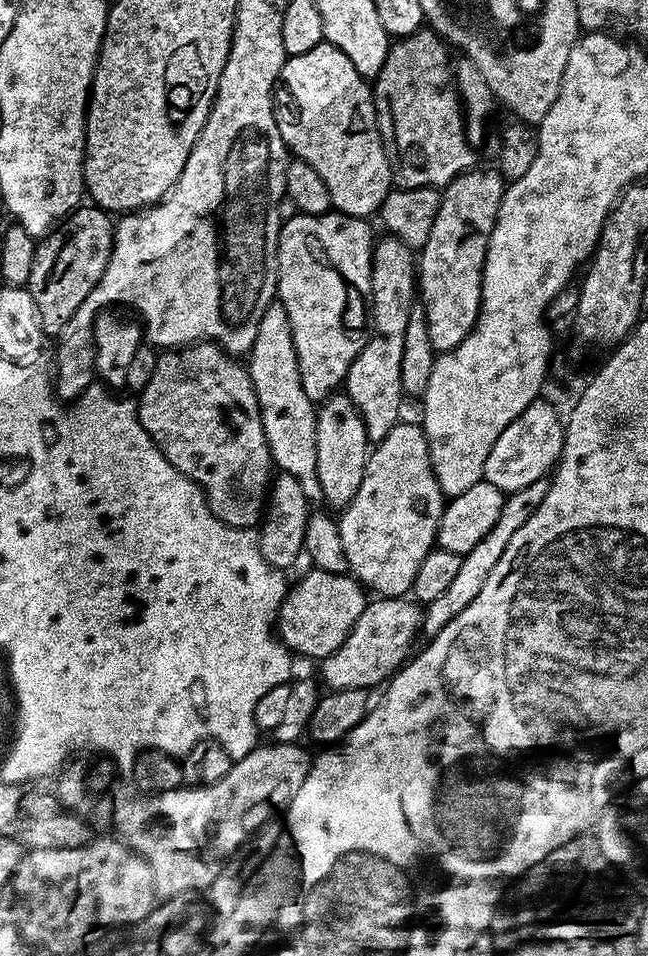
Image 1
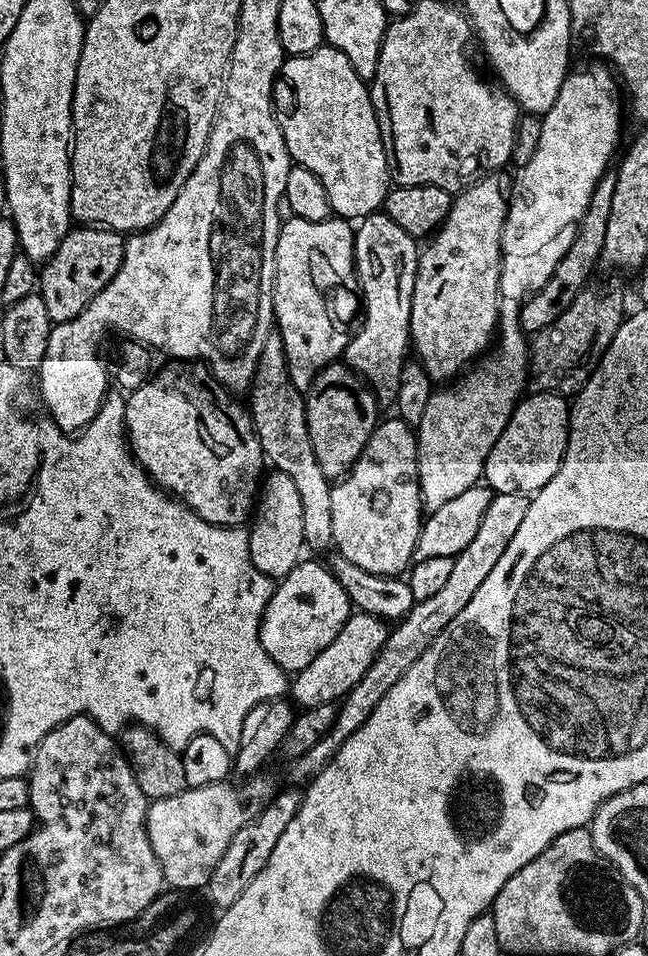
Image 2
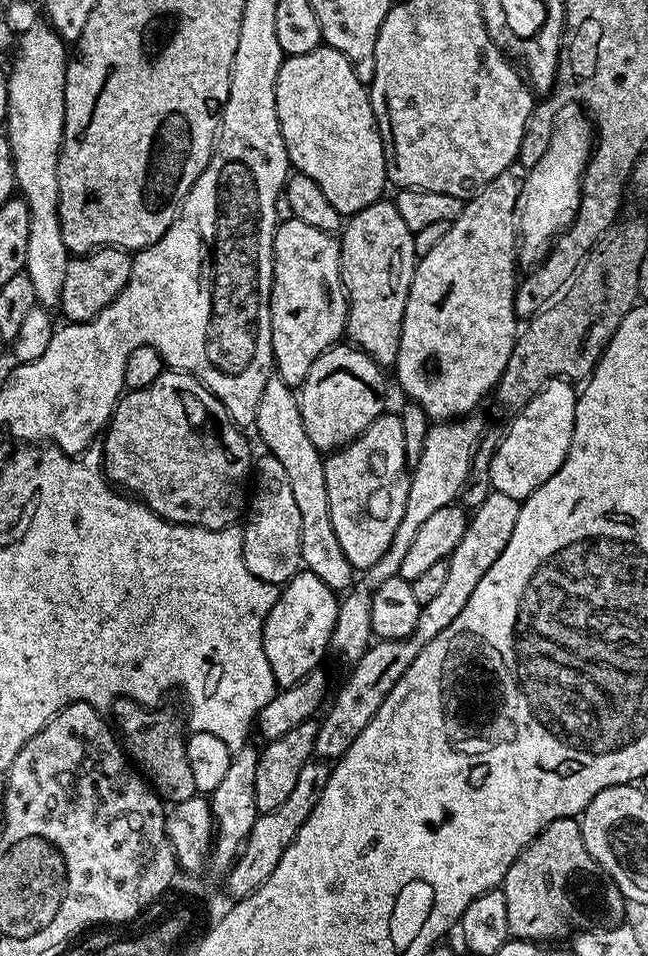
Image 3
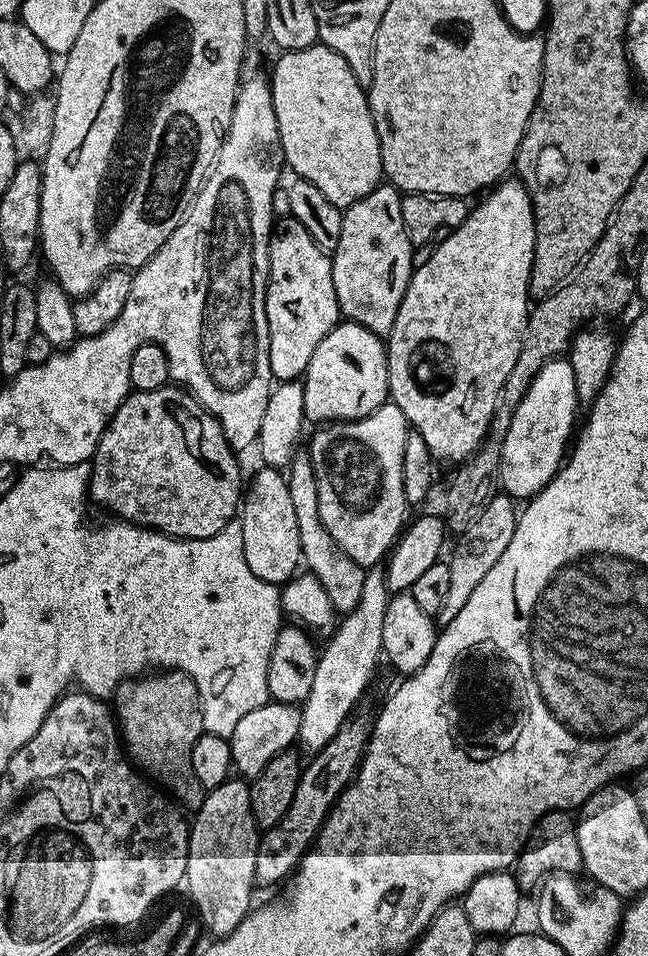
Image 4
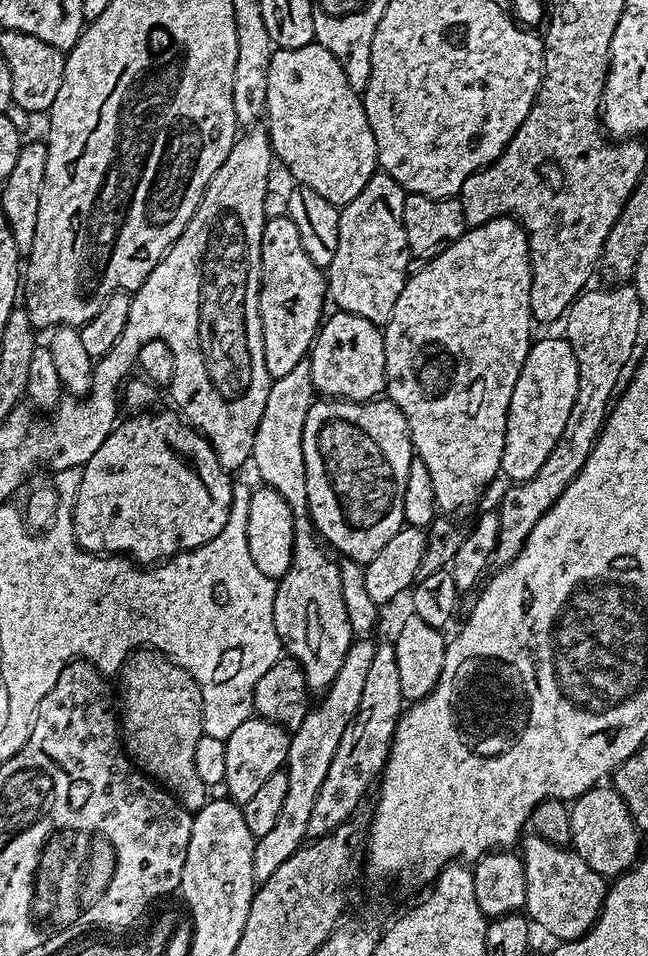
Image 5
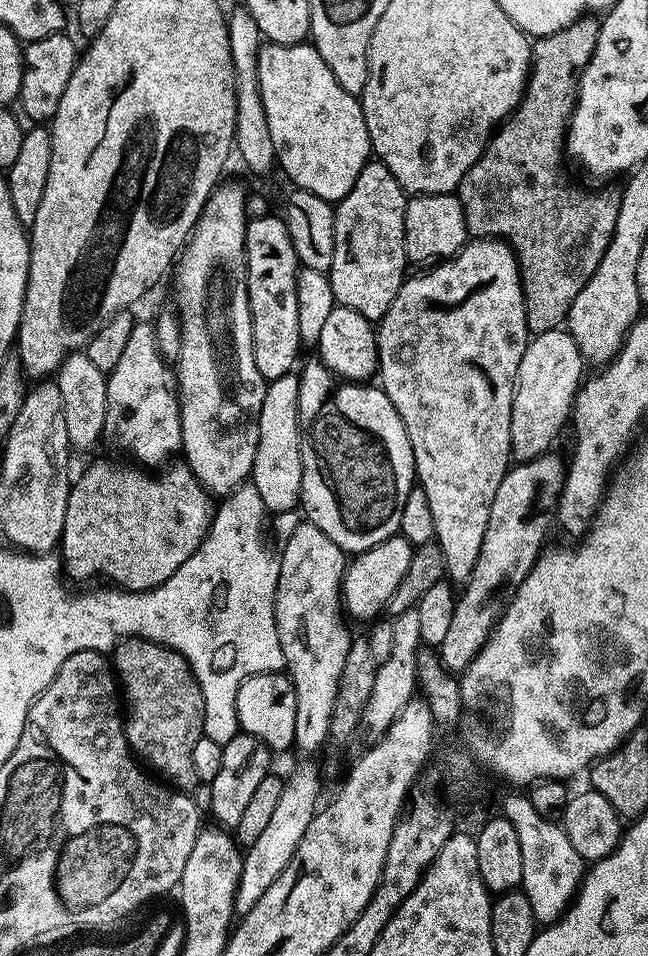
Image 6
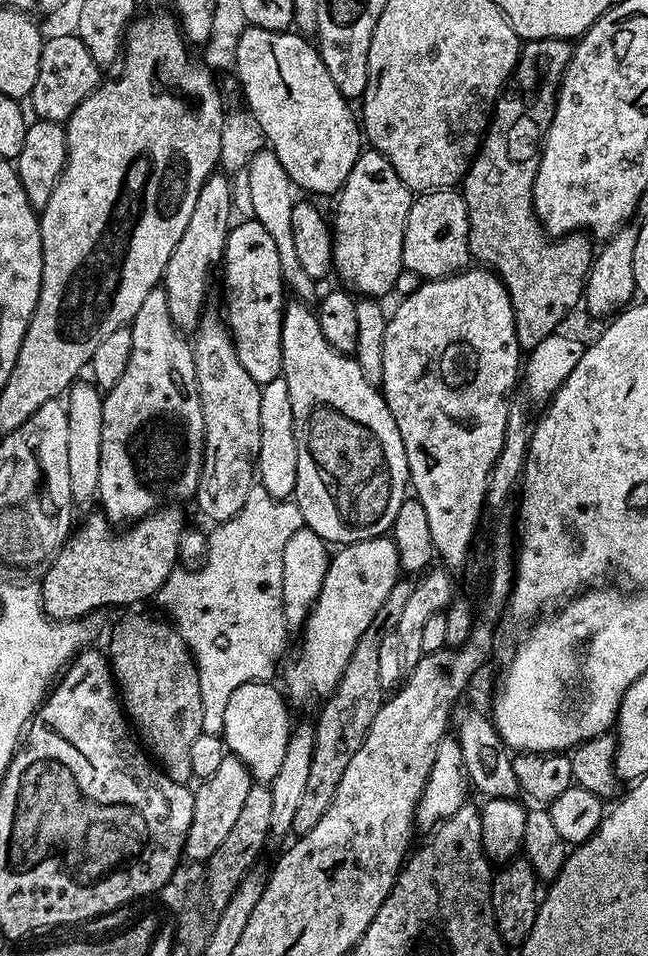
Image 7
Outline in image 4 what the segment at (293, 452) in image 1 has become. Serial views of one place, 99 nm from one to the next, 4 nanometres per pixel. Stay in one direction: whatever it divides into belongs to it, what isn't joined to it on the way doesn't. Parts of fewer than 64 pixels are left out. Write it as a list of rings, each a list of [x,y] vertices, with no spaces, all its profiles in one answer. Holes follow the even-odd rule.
[[[296,454],[286,468],[286,477],[295,509],[295,521],[298,522],[303,567],[314,578],[318,578],[318,582],[322,582],[322,590],[326,590],[326,598],[330,598],[330,606],[337,614],[354,610],[354,606],[358,606],[358,598],[362,598],[362,582],[366,570],[358,562],[354,562],[354,558],[350,558],[346,554],[346,550],[342,550],[342,546],[338,546],[338,542],[334,542],[334,538],[330,538],[330,530],[326,530],[326,526],[322,522],[322,514],[318,514],[318,482],[314,478],[314,466],[311,458],[307,454]]]

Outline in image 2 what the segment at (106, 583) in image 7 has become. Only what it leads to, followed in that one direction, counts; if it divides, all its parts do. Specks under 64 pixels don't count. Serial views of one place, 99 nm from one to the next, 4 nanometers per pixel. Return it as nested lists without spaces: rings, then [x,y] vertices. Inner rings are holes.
[[[173,359],[168,363],[172,364],[166,365],[165,368],[157,367],[142,387],[127,393],[124,401],[124,430],[126,443],[132,449],[132,456],[139,462],[141,468],[148,473],[149,478],[152,479],[152,483],[157,488],[164,489],[165,492],[175,497],[179,503],[186,505],[190,510],[194,510],[194,514],[198,514],[198,518],[202,518],[211,524],[220,524],[224,528],[234,528],[243,525],[245,523],[243,520],[246,519],[245,521],[247,521],[253,515],[254,505],[257,503],[258,489],[262,483],[262,473],[266,468],[264,451],[260,445],[259,438],[256,437],[256,428],[252,424],[249,409],[245,405],[243,408],[236,401],[239,399],[217,380],[207,364],[202,364],[199,360],[177,359]]]

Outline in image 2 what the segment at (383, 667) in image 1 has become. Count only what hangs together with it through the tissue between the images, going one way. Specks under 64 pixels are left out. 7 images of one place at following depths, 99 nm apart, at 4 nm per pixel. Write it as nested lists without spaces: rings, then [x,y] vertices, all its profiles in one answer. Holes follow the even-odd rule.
[[[359,610],[353,611],[342,630],[338,630],[338,638],[334,638],[326,650],[318,653],[310,666],[291,677],[291,703],[296,706],[301,704],[299,707],[307,710],[319,704],[332,704],[347,696],[350,689],[366,674],[368,667],[376,661],[376,653],[388,641],[388,634],[385,621]]]

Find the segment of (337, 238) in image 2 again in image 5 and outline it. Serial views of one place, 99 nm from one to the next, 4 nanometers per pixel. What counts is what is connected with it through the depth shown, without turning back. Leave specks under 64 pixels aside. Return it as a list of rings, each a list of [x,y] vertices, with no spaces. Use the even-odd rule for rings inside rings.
[[[287,215],[265,219],[260,255],[260,317],[266,370],[273,381],[290,373],[311,353],[316,333],[326,316],[324,300],[326,304],[325,273],[310,262],[298,226]]]

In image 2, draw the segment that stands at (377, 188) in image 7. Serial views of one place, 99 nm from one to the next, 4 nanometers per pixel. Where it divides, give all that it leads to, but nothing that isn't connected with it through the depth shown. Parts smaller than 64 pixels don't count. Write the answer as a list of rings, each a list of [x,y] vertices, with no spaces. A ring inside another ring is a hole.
[[[383,210],[365,216],[354,231],[356,281],[360,284],[364,325],[353,331],[342,360],[368,383],[381,405],[391,405],[398,394],[402,366],[410,356],[410,306],[414,298],[418,244]]]

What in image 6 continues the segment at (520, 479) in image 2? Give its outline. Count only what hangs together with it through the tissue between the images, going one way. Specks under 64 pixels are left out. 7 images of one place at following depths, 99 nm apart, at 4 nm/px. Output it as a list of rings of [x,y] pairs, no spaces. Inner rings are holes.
[[[563,327],[529,339],[526,354],[522,354],[522,362],[518,362],[516,389],[512,395],[510,442],[512,455],[517,461],[532,460],[553,447],[551,444],[555,442],[556,435],[569,423],[572,403],[576,401],[576,391],[585,375],[584,368],[583,354]]]

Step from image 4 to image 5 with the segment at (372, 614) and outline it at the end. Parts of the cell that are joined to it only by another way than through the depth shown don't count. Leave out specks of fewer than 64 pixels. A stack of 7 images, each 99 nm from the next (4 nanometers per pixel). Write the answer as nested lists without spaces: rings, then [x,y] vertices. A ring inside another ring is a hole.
[[[372,638],[353,639],[346,654],[346,662],[342,662],[342,670],[338,670],[334,682],[319,697],[320,705],[317,708],[316,705],[309,707],[306,718],[302,718],[302,726],[298,726],[298,730],[291,733],[286,765],[290,783],[286,789],[286,799],[272,829],[259,837],[254,846],[254,878],[258,882],[270,878],[270,874],[274,874],[274,870],[278,870],[278,866],[282,866],[282,862],[286,862],[286,858],[294,855],[305,843],[307,826],[318,790],[325,781],[326,772],[330,769],[330,762],[333,761],[342,734],[359,711],[362,689],[365,688],[370,662],[374,661],[376,645],[377,641]]]

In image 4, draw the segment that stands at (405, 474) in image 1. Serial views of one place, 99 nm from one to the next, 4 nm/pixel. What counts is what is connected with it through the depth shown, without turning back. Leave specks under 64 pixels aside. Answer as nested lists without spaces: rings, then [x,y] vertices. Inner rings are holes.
[[[391,402],[384,404],[378,410],[374,410],[369,416],[363,416],[357,420],[346,420],[343,422],[328,422],[320,428],[312,436],[312,445],[306,448],[306,454],[312,460],[314,466],[314,478],[318,482],[318,514],[322,514],[322,522],[326,526],[326,530],[330,530],[330,538],[334,538],[334,542],[338,542],[338,546],[342,546],[342,550],[346,550],[346,554],[350,558],[354,558],[354,562],[358,562],[365,570],[379,565],[381,561],[387,557],[392,551],[392,545],[396,543],[402,529],[405,527],[404,511],[406,505],[404,495],[402,494],[402,450],[406,450],[406,434],[410,430],[408,419],[402,414],[402,410],[398,410],[398,406]]]

